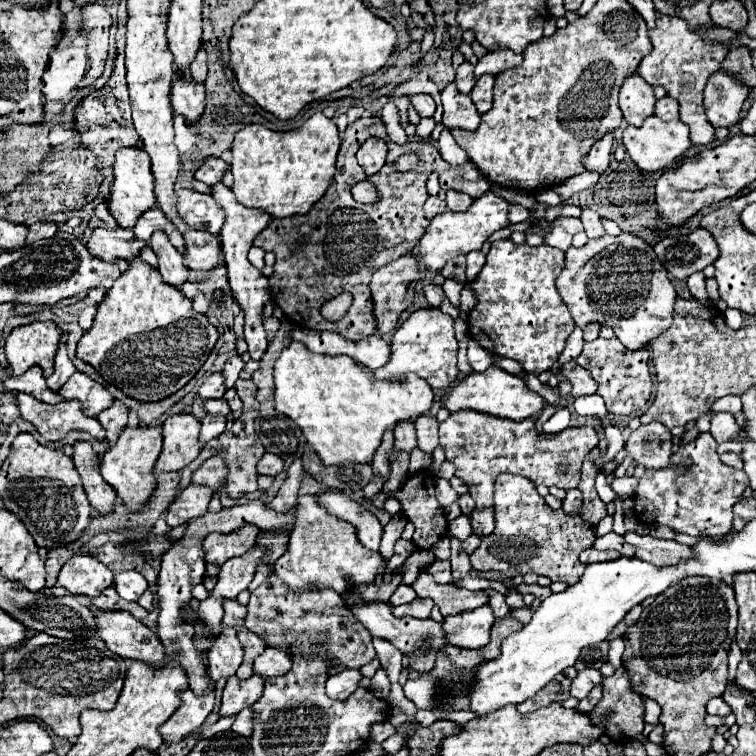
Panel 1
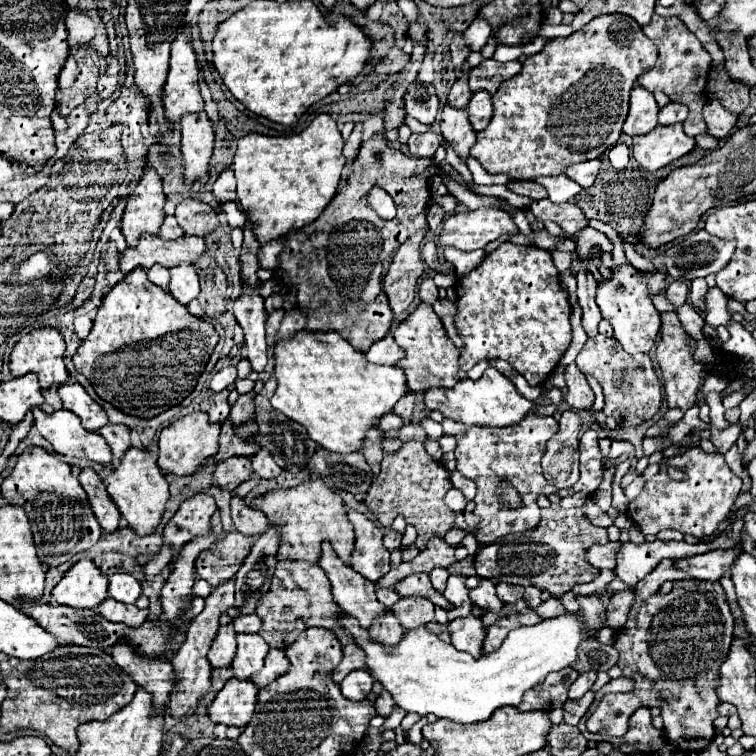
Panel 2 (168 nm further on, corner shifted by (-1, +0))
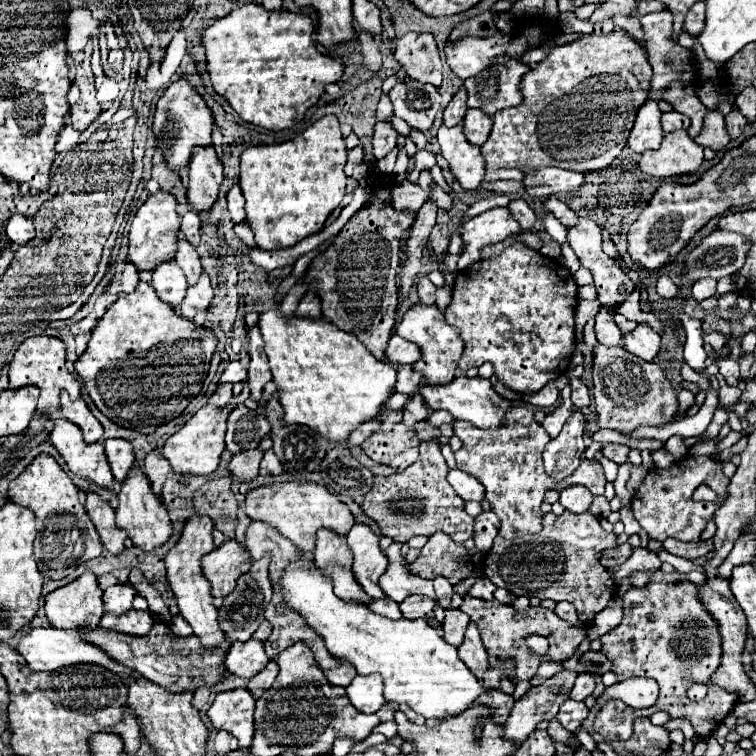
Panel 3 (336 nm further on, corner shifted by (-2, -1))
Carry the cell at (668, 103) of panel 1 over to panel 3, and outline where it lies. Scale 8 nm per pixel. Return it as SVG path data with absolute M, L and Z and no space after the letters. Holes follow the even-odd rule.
M670 111L670 113L662 113L662 129L664 133L672 133L678 129L688 129L690 127L690 119L678 111Z

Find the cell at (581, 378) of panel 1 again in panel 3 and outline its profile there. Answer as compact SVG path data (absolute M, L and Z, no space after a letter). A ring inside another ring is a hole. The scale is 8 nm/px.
M572 379L570 381L570 389L572 389L572 403L576 409L584 409L590 403L590 393L588 387L580 381L580 379Z

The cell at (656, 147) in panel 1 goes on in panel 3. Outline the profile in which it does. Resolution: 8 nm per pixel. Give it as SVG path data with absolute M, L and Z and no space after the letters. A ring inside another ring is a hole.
M686 131L664 135L660 149L648 151L640 159L640 171L658 179L692 175L704 161L702 147L694 143Z

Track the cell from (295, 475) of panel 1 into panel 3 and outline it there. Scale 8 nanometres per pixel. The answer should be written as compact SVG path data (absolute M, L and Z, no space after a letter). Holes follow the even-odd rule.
M264 557L252 563L250 571L238 579L236 589L228 597L224 597L224 603L218 609L220 629L224 631L228 645L232 645L234 641L248 641L252 637L252 633L264 621L264 609L268 607L270 599L272 599L272 583L268 579L268 557Z

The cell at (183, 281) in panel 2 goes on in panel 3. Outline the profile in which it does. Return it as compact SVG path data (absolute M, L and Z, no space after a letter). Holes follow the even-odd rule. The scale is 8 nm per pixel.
M202 273L200 281L194 287L188 287L188 293L180 307L180 313L192 321L198 311L206 311L210 307L212 299L214 299L214 289L210 285L210 277L206 273Z

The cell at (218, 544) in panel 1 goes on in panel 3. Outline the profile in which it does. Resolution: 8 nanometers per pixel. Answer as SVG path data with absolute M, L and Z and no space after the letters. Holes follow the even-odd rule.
M234 539L224 541L222 547L214 549L202 559L202 569L212 585L212 597L226 597L234 591L236 579L250 569L248 551Z

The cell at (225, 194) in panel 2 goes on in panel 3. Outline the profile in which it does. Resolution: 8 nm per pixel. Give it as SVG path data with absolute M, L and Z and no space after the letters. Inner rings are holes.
M234 185L228 193L228 211L234 223L246 223L246 213L244 213L244 195L238 185Z

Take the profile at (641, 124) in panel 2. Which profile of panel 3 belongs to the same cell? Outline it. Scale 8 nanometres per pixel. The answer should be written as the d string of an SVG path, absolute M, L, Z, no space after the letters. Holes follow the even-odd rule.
M646 101L638 115L636 115L636 123L634 123L634 129L630 133L630 139L628 139L628 147L636 153L644 153L648 149L658 149L660 147L660 141L664 137L662 133L662 127L660 127L660 109L658 109L658 103L656 101Z

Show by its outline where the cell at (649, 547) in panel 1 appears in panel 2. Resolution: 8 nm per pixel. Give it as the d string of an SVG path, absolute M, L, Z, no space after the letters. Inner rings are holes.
M741 544L731 550L711 550L707 554L675 558L673 564L679 572L685 572L697 580L719 580L739 550Z

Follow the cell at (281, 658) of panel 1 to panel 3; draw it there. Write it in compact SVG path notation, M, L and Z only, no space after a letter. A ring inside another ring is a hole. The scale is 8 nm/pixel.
M270 661L270 663L268 663L256 677L250 679L250 683L248 683L248 691L258 699L268 687L272 687L276 675L278 675L278 667L276 667L274 661Z

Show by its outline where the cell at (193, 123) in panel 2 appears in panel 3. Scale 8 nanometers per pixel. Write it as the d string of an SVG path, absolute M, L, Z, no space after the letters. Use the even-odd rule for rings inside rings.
M214 147L196 149L188 171L188 201L192 209L198 213L210 211L218 199L222 181L222 163L218 161Z

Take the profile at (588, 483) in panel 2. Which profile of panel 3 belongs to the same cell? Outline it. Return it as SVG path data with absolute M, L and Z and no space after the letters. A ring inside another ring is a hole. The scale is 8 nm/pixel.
M526 405L508 409L500 429L491 431L478 429L466 421L454 421L454 433L462 439L462 449L456 451L456 467L464 473L474 475L486 487L486 499L492 511L500 517L498 535L504 539L516 539L526 533L542 531L540 503L548 489L566 489L572 485L584 485L592 495L604 495L604 471L600 463L583 460L578 469L564 481L552 481L542 465L542 451L548 443L548 433L534 420L533 411Z

